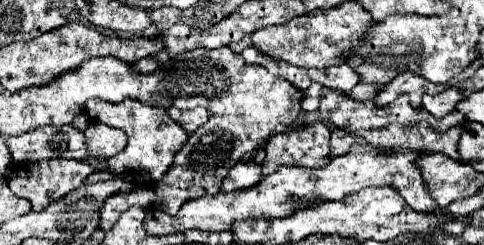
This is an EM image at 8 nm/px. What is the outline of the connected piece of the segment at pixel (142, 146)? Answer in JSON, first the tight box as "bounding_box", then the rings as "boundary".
{"bounding_box":[87,99,187,181],"boundary":[[[91,99],[91,101],[87,101],[87,115],[97,123],[105,123],[105,125],[125,131],[125,135],[127,135],[125,151],[117,153],[115,157],[109,157],[109,161],[105,161],[105,165],[109,167],[109,171],[113,175],[119,175],[127,181],[135,181],[135,179],[159,181],[165,175],[165,171],[169,169],[169,165],[173,163],[175,153],[187,141],[187,133],[181,129],[181,125],[177,125],[169,119],[165,109],[149,107],[149,105],[143,105],[133,99],[123,101],[119,105]]]}

